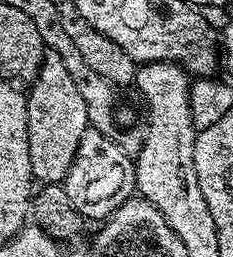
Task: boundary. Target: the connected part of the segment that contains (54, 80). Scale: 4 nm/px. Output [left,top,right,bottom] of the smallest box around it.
[27,50,90,184]

